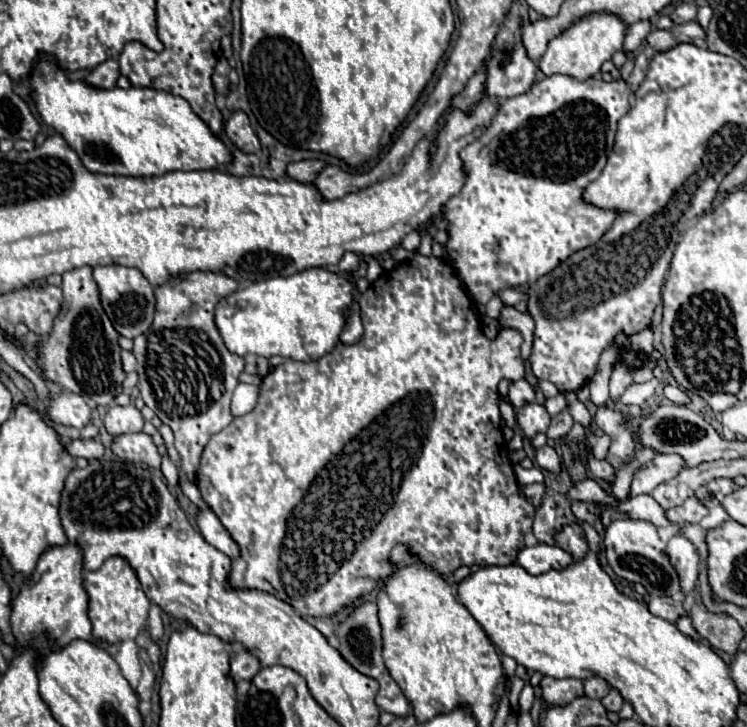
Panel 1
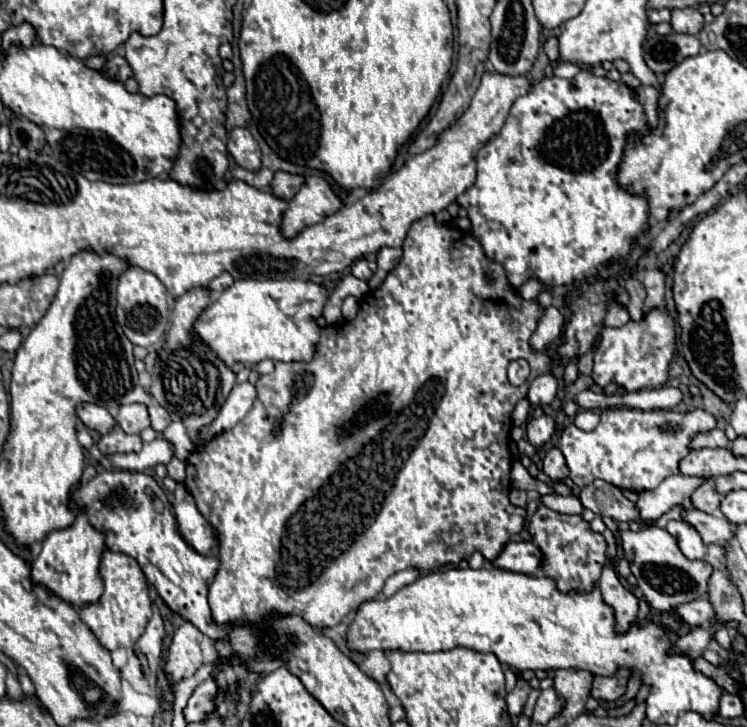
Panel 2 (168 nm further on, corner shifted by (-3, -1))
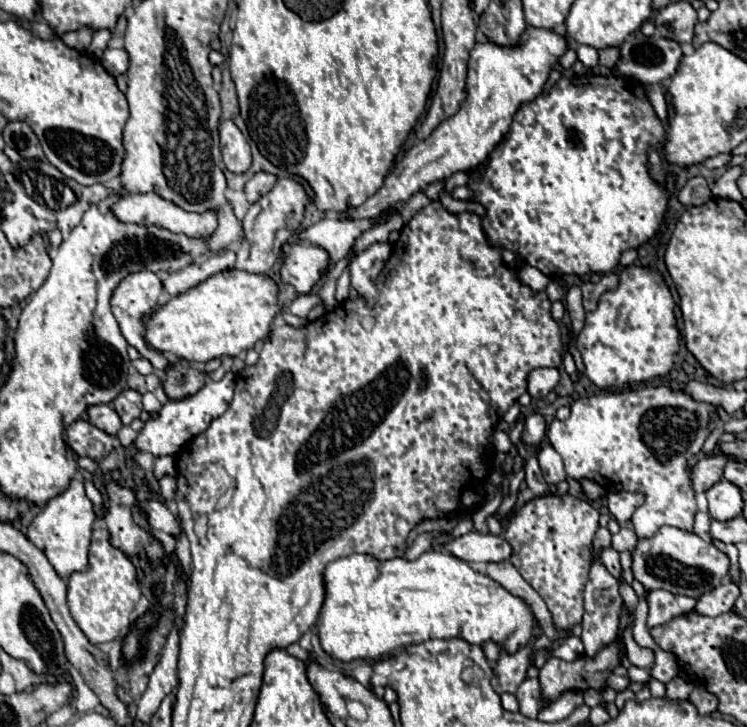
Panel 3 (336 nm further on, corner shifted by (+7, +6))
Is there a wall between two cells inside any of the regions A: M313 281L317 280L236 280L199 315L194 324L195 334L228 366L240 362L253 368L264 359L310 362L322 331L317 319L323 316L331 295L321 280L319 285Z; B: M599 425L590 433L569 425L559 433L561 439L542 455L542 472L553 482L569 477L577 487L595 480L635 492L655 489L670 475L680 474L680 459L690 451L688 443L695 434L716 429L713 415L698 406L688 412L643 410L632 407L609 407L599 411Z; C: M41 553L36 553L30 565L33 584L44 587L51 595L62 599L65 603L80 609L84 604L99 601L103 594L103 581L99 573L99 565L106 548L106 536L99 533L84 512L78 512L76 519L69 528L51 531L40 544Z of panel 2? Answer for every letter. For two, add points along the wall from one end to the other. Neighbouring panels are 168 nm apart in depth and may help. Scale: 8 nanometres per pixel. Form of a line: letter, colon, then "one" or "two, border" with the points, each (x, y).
A: one
B: two, border (556, 443), (567, 465), (568, 476)
C: one

